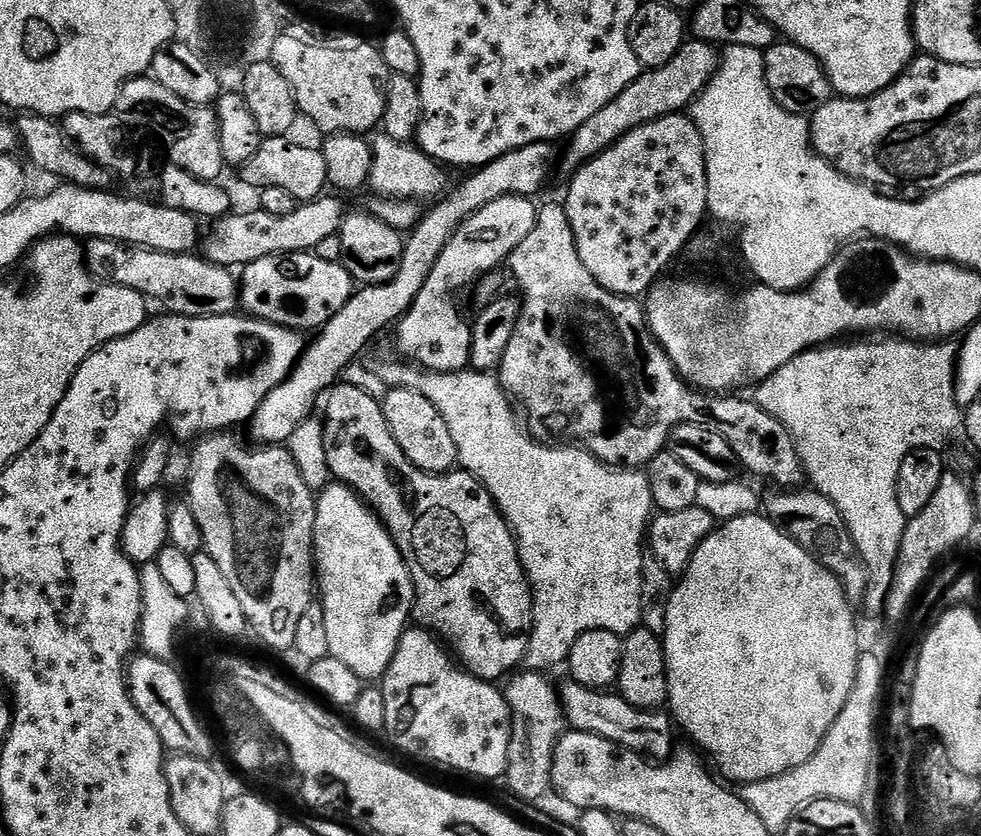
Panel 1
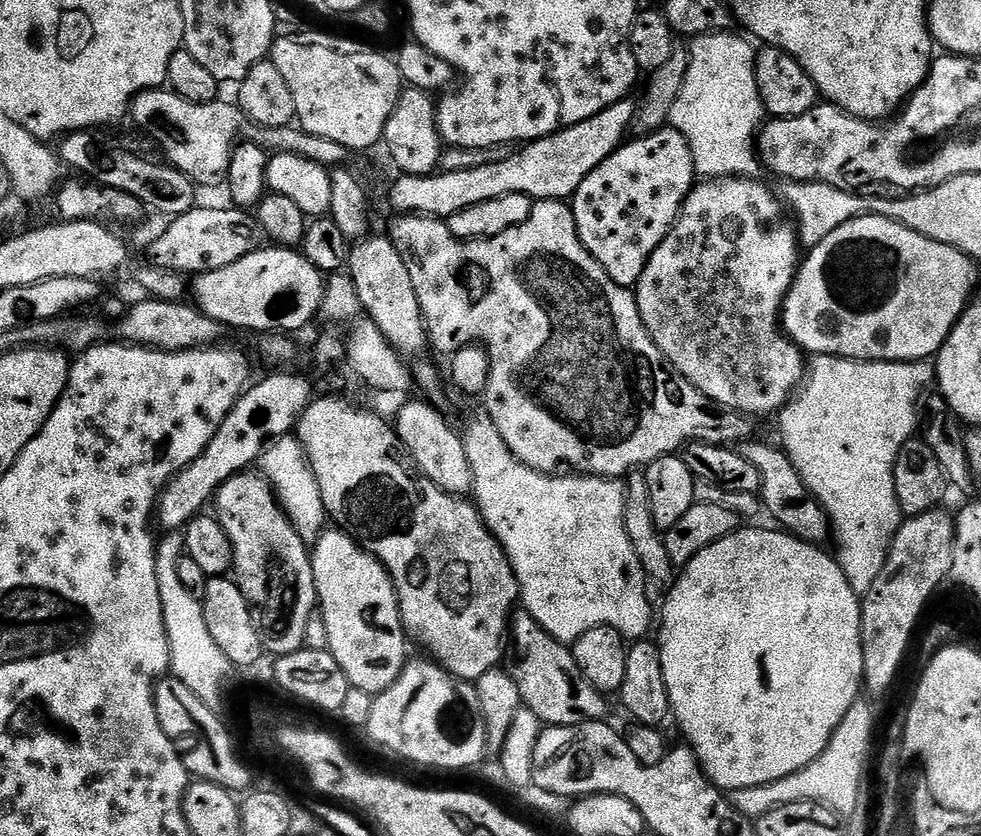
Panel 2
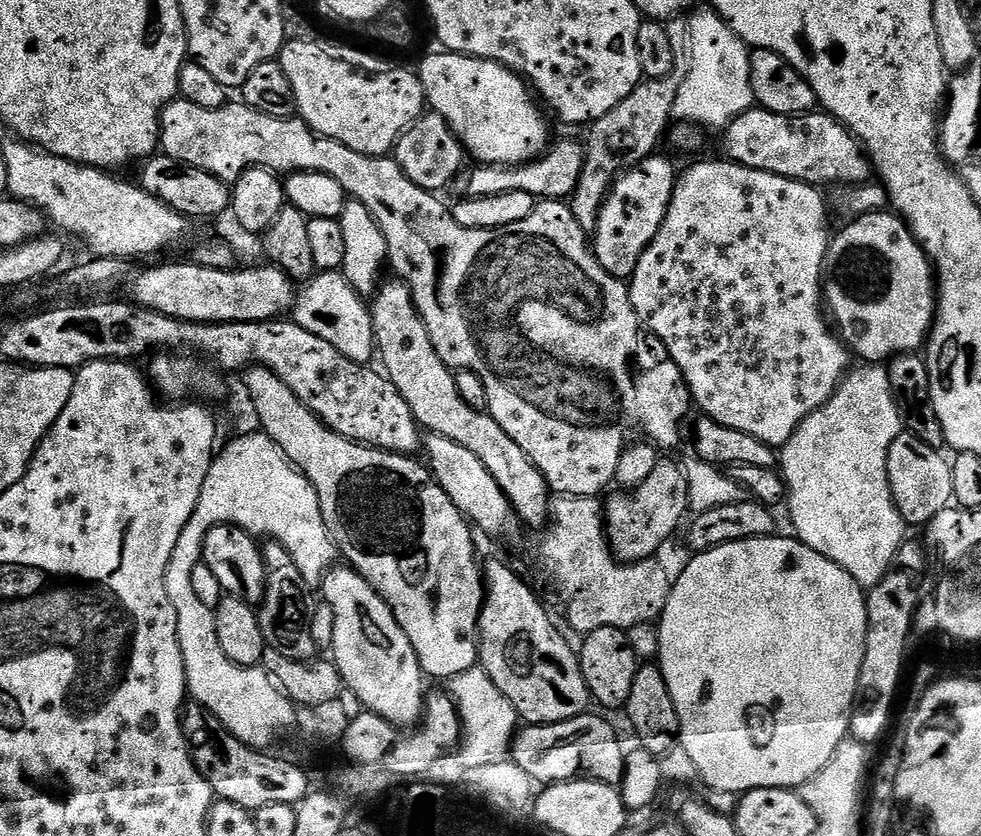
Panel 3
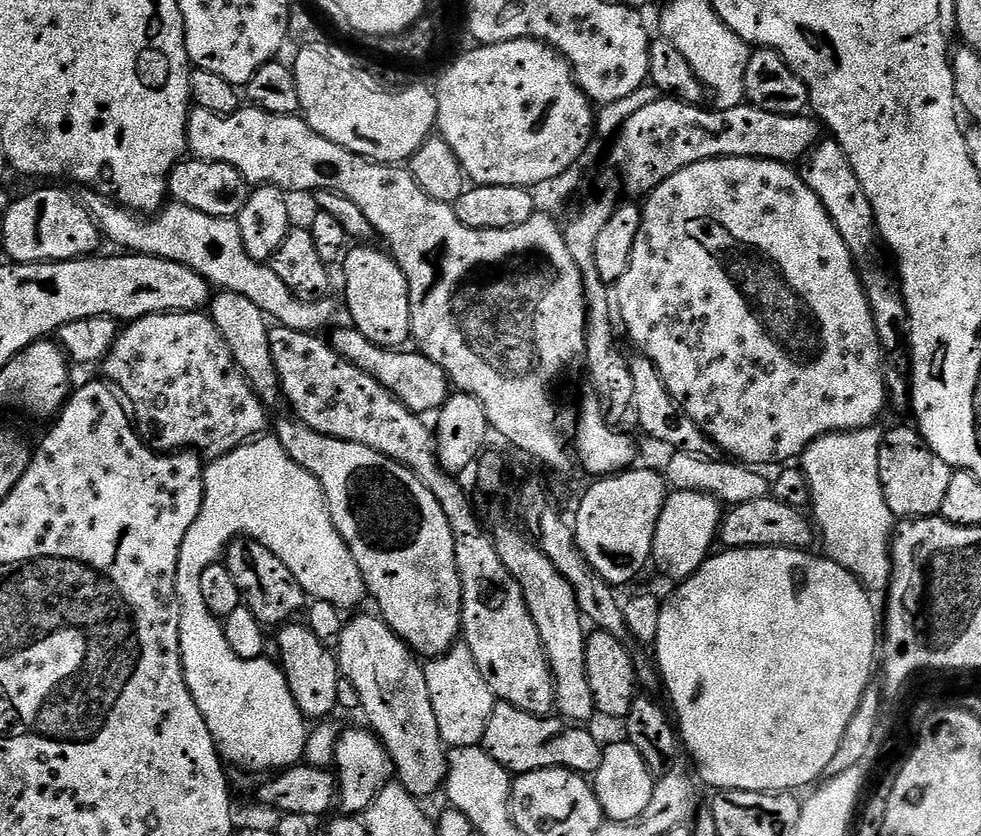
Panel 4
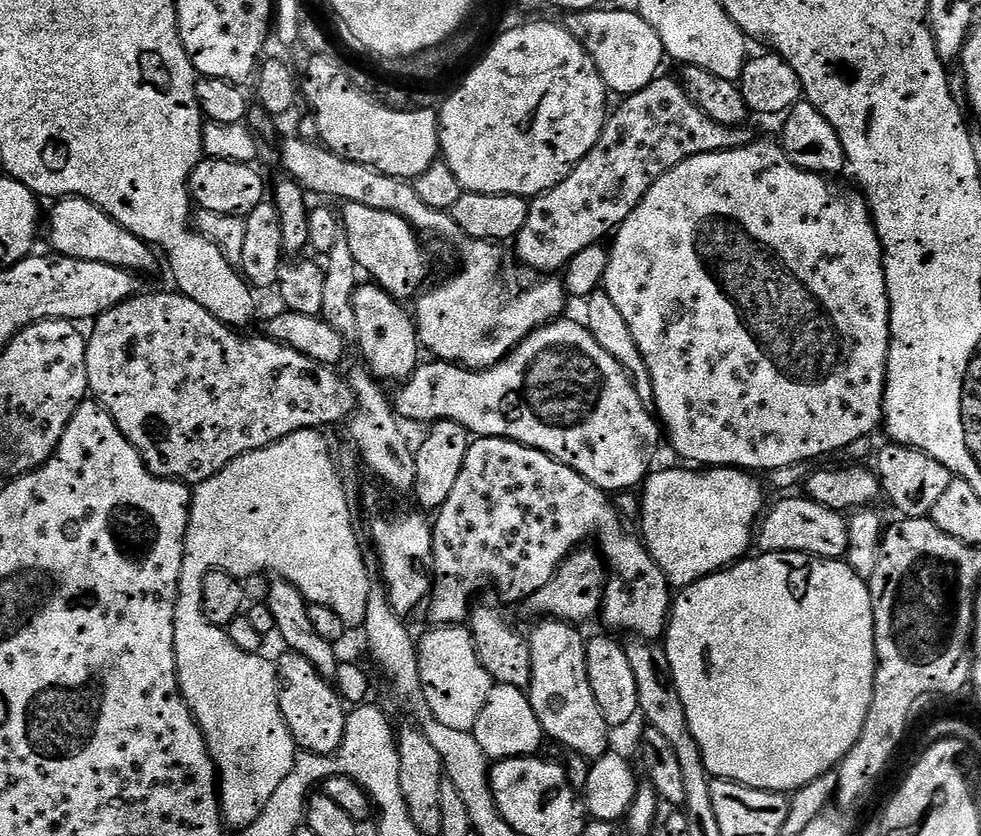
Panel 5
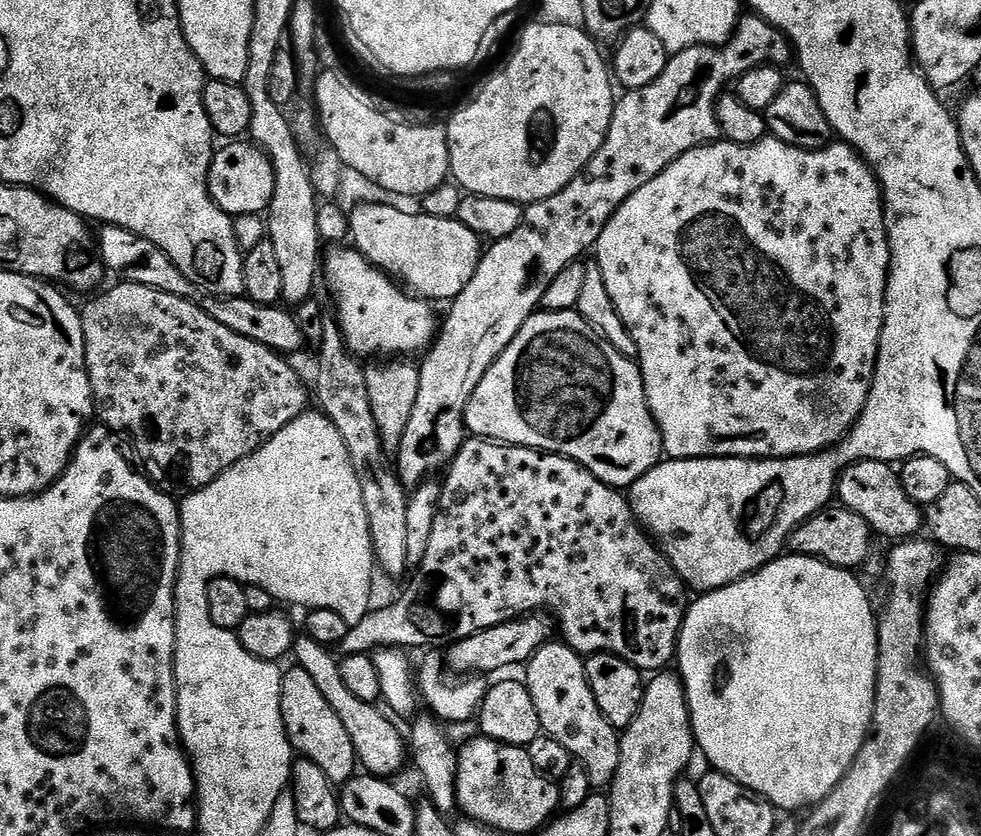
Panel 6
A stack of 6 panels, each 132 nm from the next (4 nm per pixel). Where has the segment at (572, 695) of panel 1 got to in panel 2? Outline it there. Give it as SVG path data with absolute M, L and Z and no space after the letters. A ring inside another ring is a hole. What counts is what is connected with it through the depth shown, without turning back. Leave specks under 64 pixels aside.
M523 610L510 621L510 651L506 656L506 671L518 686L523 707L537 715L544 726L574 726L591 720L603 721L608 712L605 693L599 692L578 670L569 645L558 642L534 618Z

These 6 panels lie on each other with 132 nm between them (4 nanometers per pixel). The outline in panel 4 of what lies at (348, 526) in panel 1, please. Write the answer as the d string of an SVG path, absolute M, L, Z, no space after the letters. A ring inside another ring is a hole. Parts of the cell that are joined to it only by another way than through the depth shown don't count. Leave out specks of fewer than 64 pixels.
M379 615L356 616L353 620L351 617L344 625L338 659L343 679L351 682L354 690L358 690L360 708L368 715L367 727L379 736L384 749L392 757L394 776L398 783L415 798L432 796L439 788L441 791L448 778L448 752L445 743L440 739L424 668L412 649L400 637L395 636Z

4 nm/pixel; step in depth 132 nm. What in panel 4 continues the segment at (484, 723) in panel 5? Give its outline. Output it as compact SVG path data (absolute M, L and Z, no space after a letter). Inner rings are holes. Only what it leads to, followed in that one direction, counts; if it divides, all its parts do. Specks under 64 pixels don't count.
M498 702L493 706L493 714L490 715L490 720L486 725L482 746L490 754L490 758L497 760L512 774L533 772L543 768L568 768L571 772L595 774L602 762L604 749L601 741L596 741L584 728L587 727L577 726L563 718L545 718L534 714L526 714L514 706Z

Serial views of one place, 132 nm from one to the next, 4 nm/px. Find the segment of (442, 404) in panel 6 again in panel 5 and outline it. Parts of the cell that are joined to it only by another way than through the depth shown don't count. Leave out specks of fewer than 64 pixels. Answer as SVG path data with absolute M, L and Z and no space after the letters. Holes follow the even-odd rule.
M664 79L652 80L650 86L638 90L633 96L621 99L620 109L617 112L615 109L609 115L594 150L590 150L590 154L586 154L586 158L576 164L562 183L553 186L549 192L540 193L529 203L526 226L514 241L516 256L526 267L533 268L536 272L544 272L540 274L556 274L556 271L559 273L582 250L599 245L603 236L611 237L620 227L620 223L636 209L638 202L642 202L649 186L662 174L698 154L724 152L741 143L741 133L710 119L684 93L679 79Z

